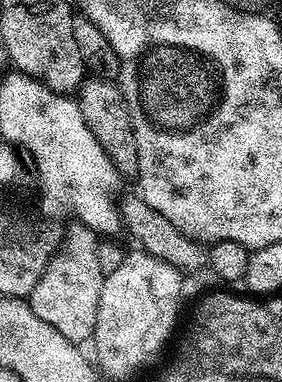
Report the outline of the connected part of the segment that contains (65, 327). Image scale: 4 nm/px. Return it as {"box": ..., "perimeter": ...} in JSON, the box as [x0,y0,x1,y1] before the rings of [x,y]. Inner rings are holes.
{"box":[27,222,106,345],"perimeter":[[[81,222],[73,223],[69,228],[63,229],[60,246],[46,266],[42,278],[38,278],[32,295],[27,297],[27,302],[34,314],[38,314],[42,322],[54,326],[54,330],[58,330],[62,338],[71,340],[73,344],[83,345],[91,341],[96,329],[98,298],[102,298],[106,273],[102,266],[98,266],[97,233]]]}

